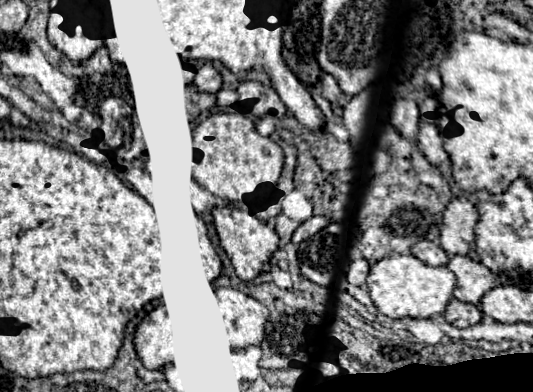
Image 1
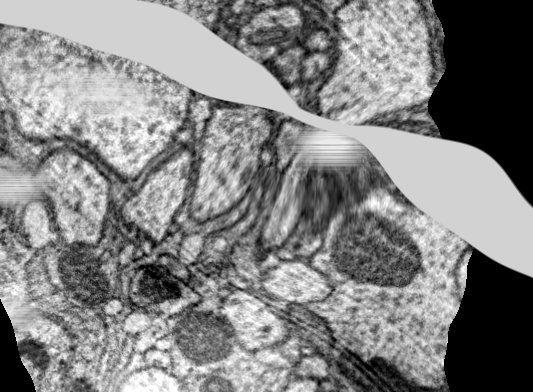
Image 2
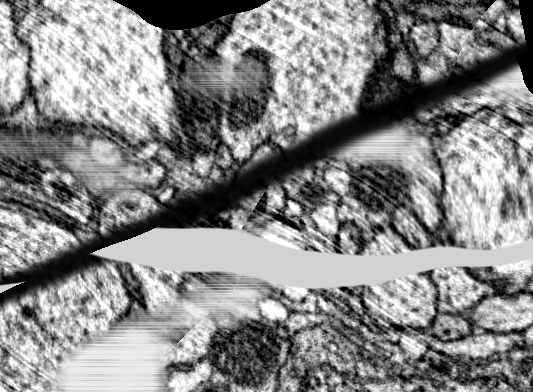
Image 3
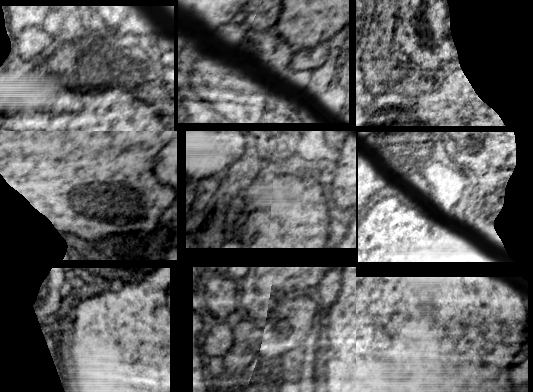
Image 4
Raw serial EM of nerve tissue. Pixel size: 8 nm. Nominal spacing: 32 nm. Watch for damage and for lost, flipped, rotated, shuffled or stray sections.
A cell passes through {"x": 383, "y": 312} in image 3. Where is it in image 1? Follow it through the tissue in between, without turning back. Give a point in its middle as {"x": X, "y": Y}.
{"x": 404, "y": 288}

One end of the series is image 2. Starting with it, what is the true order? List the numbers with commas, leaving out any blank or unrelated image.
2, 1, 4, 3

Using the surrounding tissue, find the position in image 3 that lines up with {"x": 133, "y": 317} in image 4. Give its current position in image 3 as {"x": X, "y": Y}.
{"x": 141, "y": 90}

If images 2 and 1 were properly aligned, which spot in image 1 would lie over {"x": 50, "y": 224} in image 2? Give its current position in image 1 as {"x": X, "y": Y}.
{"x": 237, "y": 352}

